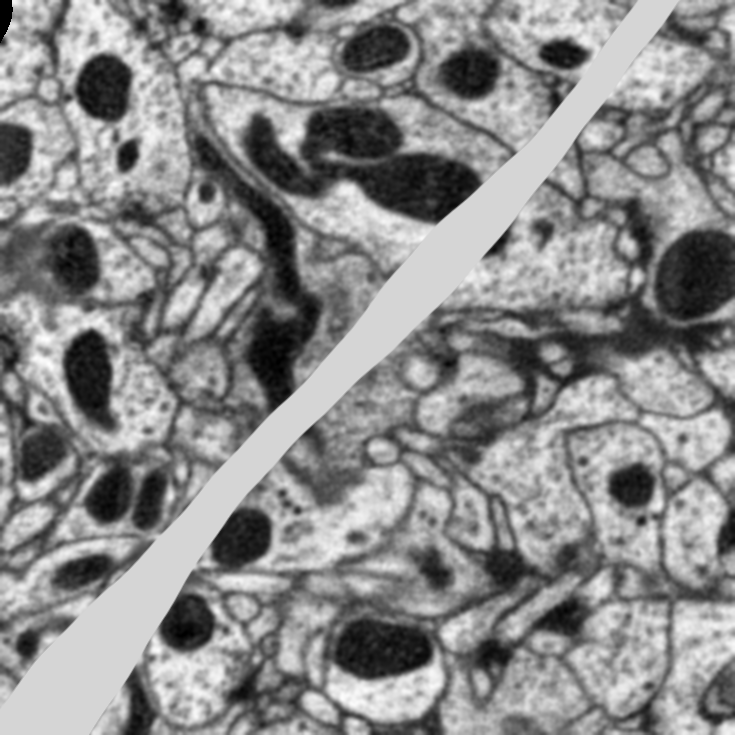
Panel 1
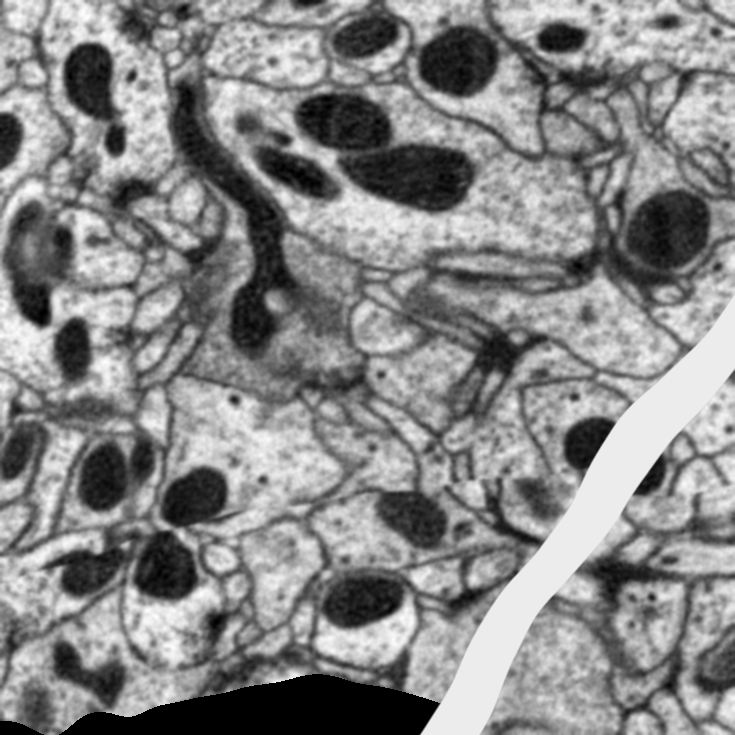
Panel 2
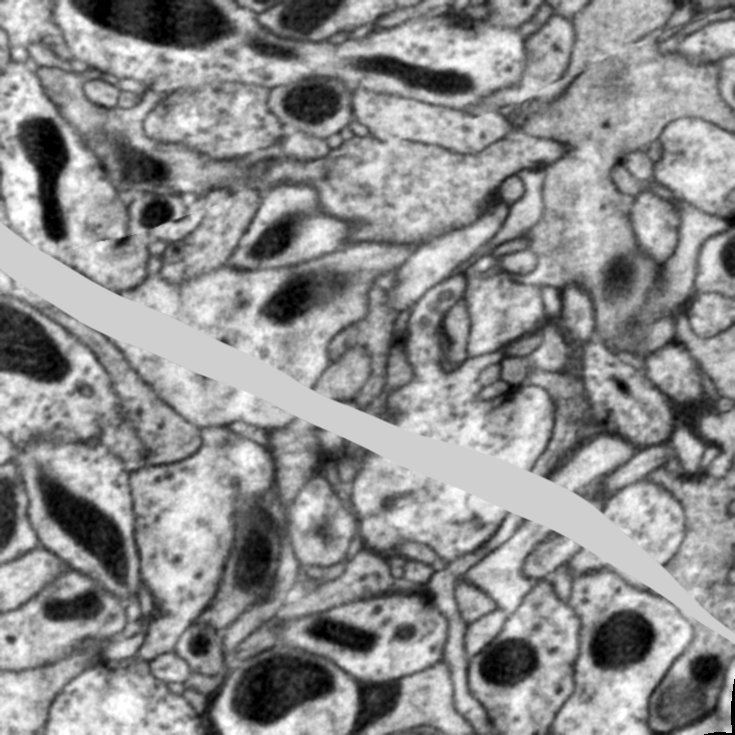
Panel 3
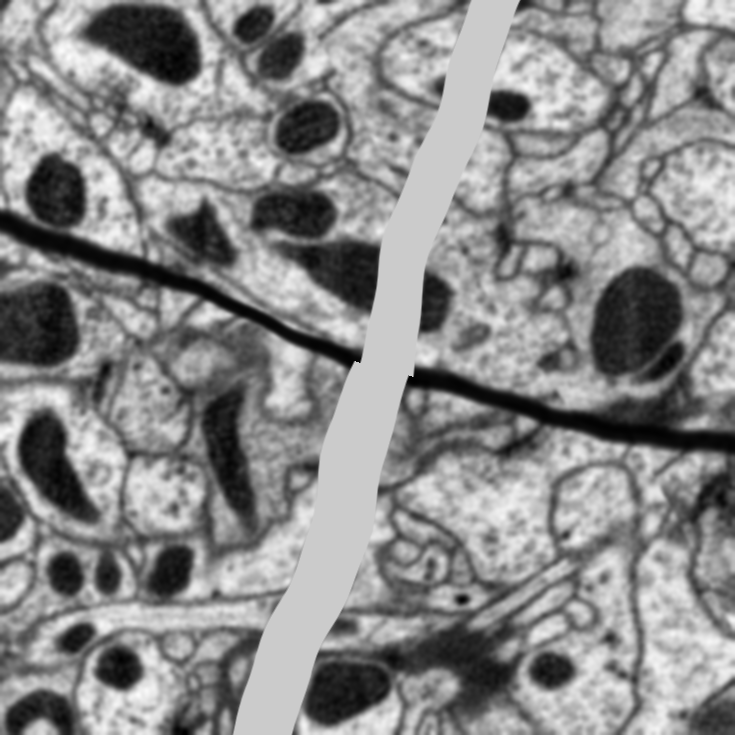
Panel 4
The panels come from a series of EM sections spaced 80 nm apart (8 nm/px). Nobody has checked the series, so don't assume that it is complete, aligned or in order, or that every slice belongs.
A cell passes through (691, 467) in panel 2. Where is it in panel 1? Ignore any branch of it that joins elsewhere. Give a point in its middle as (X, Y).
(708, 631)

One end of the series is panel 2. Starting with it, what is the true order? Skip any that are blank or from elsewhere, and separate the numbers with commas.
2, 1, 4, 3

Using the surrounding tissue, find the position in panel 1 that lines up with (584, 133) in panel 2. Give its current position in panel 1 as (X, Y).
(627, 171)

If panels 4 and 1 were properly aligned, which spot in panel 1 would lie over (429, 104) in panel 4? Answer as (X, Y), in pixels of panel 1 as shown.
(513, 68)

